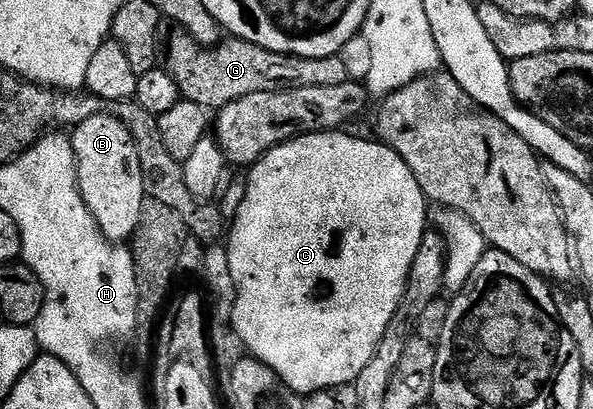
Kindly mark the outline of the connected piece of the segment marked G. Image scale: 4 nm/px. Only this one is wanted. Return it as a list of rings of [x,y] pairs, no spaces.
[[[176,24],[164,31],[160,57],[163,68],[176,81],[184,101],[203,104],[210,112],[255,92],[332,88],[335,84],[350,81],[347,64],[336,54],[326,58],[297,58],[293,54],[271,52],[267,48],[259,48],[259,44],[234,37],[210,48],[195,40],[187,28]]]

